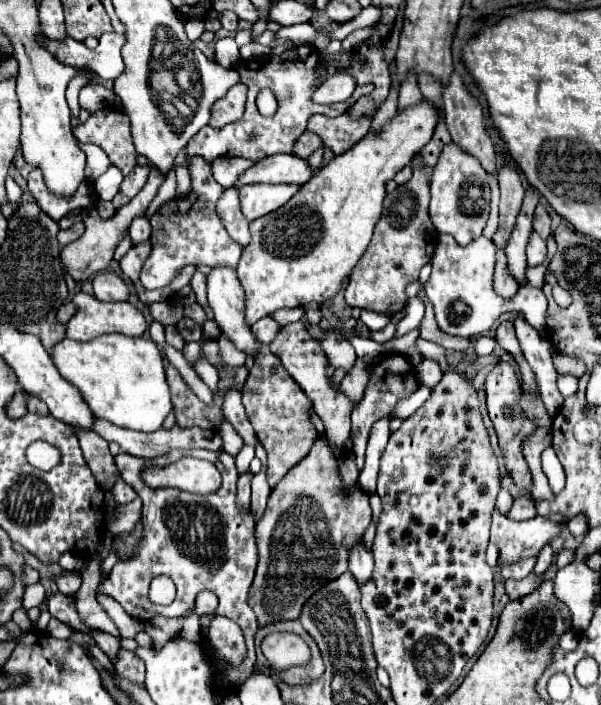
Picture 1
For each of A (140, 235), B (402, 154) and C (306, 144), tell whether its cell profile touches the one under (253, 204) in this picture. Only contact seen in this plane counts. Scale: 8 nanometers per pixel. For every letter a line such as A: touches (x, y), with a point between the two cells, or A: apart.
A: apart
B: touches (279, 206)
C: apart

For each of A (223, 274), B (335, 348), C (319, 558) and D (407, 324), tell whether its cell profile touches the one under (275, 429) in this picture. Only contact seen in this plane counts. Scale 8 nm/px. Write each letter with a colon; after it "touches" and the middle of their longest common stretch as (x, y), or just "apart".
A: touches (259, 352)
B: apart
C: touches (297, 462)
D: apart

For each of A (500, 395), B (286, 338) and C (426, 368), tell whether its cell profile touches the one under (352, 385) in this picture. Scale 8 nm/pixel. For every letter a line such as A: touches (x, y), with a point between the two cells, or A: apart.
A: apart
B: touches (346, 396)
C: apart

